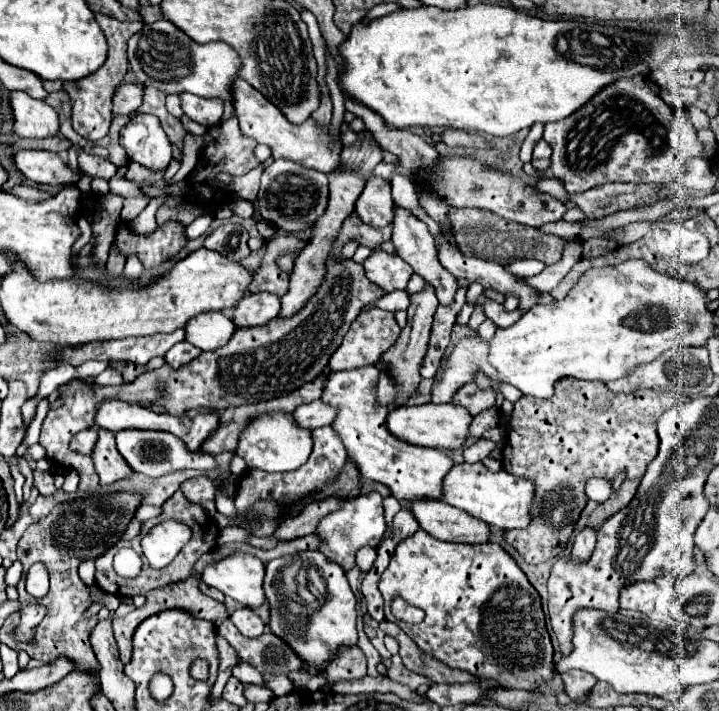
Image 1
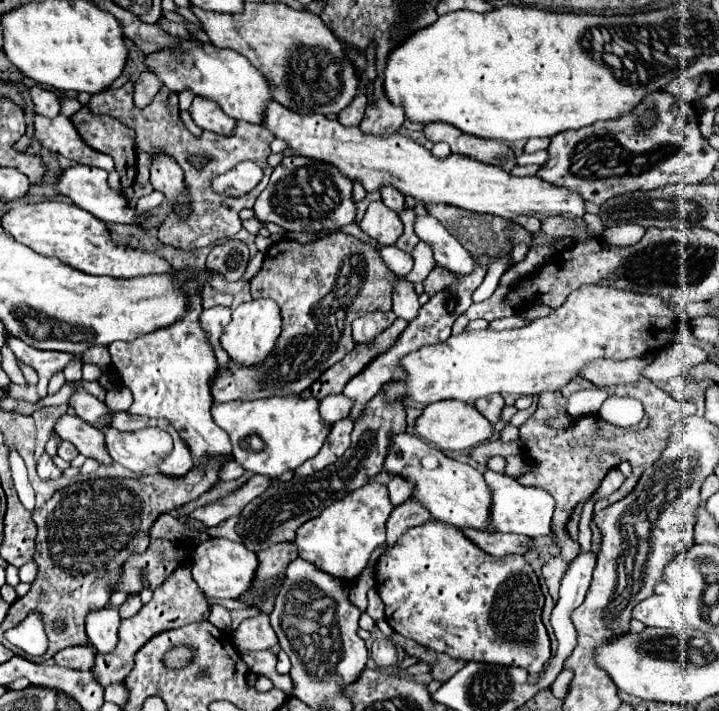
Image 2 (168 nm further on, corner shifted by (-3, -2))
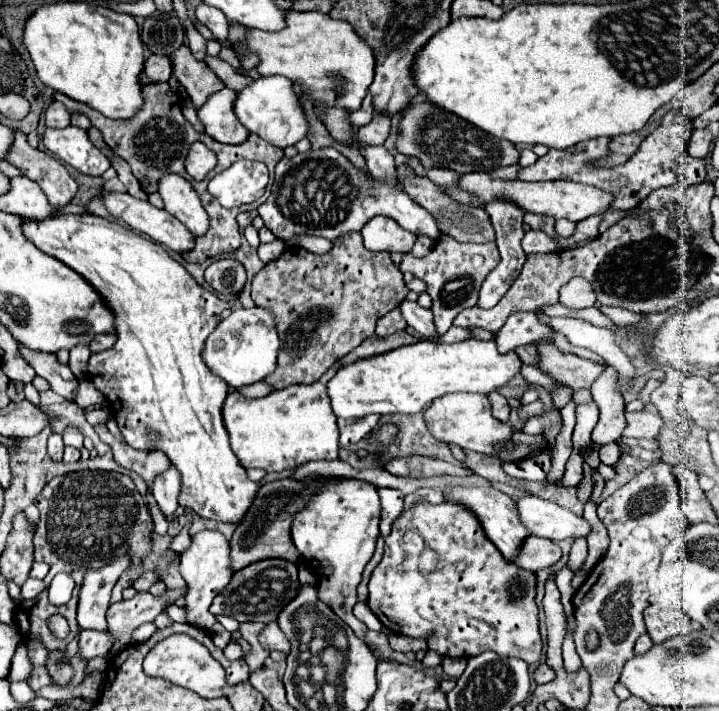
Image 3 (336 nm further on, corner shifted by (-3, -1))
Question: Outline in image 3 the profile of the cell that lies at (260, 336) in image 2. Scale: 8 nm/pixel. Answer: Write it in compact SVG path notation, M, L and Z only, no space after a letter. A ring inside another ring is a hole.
M265 307L235 309L227 319L223 319L217 329L207 337L203 359L207 367L213 369L229 387L237 389L241 385L263 381L263 377L275 371L279 339L275 327L275 315Z

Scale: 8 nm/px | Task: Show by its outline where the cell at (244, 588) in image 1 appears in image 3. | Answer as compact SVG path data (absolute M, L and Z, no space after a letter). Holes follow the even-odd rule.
M199 531L193 535L191 547L179 555L179 571L183 579L187 581L187 621L197 627L205 627L205 631L211 631L215 625L215 616L209 612L211 601L231 583L233 579L233 567L229 561L229 541L219 531Z

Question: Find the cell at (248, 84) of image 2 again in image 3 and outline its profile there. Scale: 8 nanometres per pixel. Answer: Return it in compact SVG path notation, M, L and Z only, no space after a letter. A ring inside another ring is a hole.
M281 75L253 79L247 87L237 91L233 103L237 119L255 135L277 147L289 147L307 135L307 119L301 109L299 97L293 91L293 83Z

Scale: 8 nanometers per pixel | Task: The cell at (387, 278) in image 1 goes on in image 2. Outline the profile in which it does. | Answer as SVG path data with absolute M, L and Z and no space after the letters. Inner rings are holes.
M397 278L397 292L393 292L393 312L411 322L417 318L421 304L417 302L417 294L413 290L413 284L407 282L405 278Z

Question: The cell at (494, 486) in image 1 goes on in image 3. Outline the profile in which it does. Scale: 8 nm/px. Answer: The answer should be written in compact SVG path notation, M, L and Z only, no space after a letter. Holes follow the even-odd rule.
M537 495L517 499L517 513L527 531L535 537L561 541L567 537L587 537L591 527L583 517Z

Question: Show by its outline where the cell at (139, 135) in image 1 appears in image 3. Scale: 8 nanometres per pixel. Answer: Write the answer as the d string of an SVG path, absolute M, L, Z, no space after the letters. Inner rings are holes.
M165 175L159 183L159 195L165 209L177 217L193 235L203 235L209 229L209 217L193 185L179 175Z

